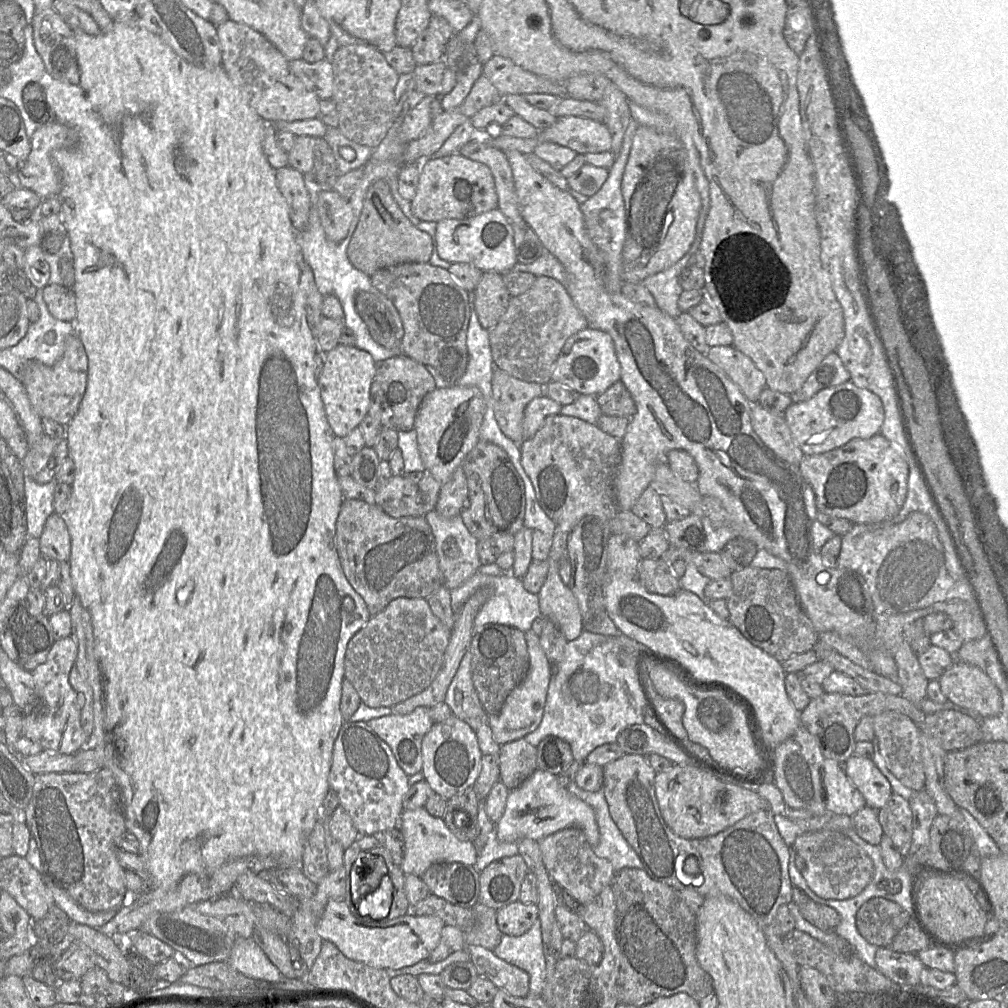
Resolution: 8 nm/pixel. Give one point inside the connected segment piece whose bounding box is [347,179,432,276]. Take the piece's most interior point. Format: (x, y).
(384, 236)

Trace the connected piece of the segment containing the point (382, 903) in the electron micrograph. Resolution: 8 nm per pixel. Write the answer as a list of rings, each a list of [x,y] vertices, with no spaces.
[[[386,874],[382,879],[382,891],[380,895],[374,895],[374,891],[361,889],[356,892],[358,911],[361,917],[374,921],[383,920],[389,913],[392,902],[392,883]]]

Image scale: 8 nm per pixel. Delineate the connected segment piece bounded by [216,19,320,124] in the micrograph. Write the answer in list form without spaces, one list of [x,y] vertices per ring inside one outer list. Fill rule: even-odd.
[[[231,19],[217,25],[216,31],[222,67],[232,82],[245,93],[249,106],[262,119],[273,124],[317,117],[319,97],[290,71],[289,60],[261,33]]]

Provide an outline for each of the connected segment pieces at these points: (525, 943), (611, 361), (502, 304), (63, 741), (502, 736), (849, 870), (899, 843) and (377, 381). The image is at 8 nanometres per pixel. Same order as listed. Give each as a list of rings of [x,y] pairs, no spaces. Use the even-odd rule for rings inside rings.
[[[539,918],[521,936],[502,935],[493,953],[528,973],[530,984],[527,997],[541,997],[546,980],[546,959]]]
[[[588,326],[566,341],[554,365],[551,381],[579,394],[598,396],[620,381],[620,377],[621,368],[611,336]]]
[[[483,272],[474,289],[475,310],[481,326],[493,328],[505,313],[510,294],[504,284],[503,275],[498,272]]]
[[[72,637],[55,640],[46,660],[30,671],[34,690],[22,709],[21,735],[37,742],[43,751],[74,754],[81,749],[88,736],[81,725],[81,707],[76,691],[69,683],[69,673],[77,657]]]
[[[531,629],[525,632],[529,654],[529,669],[523,681],[508,695],[501,710],[489,715],[489,726],[493,738],[500,746],[514,740],[524,738],[535,731],[541,723],[548,687],[553,674],[553,666],[549,662],[540,645],[539,636]]]
[[[819,830],[799,835],[793,846],[804,861],[802,876],[809,887],[826,900],[846,900],[859,895],[871,882],[874,866],[866,852],[838,831]]]
[[[892,793],[884,807],[877,811],[883,835],[888,836],[905,857],[912,842],[913,816],[909,801]]]
[[[398,354],[376,362],[370,399],[384,396],[394,413],[396,430],[410,431],[414,428],[415,417],[423,398],[435,388],[435,380],[423,364],[404,354]]]

